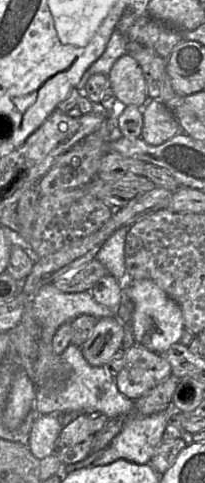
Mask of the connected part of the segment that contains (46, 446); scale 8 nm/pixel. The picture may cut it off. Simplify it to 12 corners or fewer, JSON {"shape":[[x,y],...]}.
{"shape":[[61,414],[38,415],[29,448],[43,459],[54,453]]}

